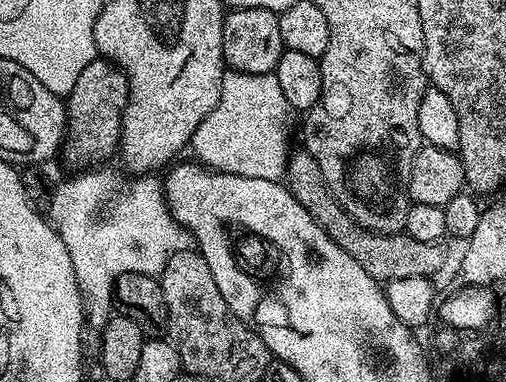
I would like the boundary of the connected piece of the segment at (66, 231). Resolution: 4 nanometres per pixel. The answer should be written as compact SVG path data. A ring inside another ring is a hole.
M83 170L78 174L71 174L68 180L63 180L60 184L56 183L51 189L51 200L45 209L61 242L65 242L65 250L69 250L73 274L84 298L85 322L90 329L93 327L95 330L101 330L107 325L108 315L113 308L115 280L121 278L121 274L145 274L158 278L165 270L165 262L169 262L173 254L190 248L193 244L191 233L181 227L167 209L167 198L163 194L158 175L136 175L124 188L114 192L113 189L107 188L106 174L99 171L103 170Z

